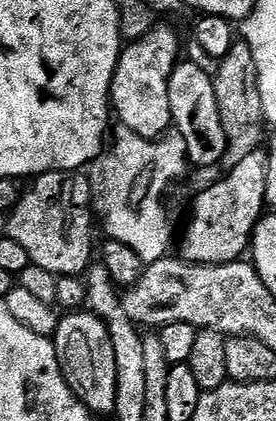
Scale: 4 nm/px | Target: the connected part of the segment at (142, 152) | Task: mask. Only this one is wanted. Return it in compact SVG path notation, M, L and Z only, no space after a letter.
M117 124L111 130L103 153L95 160L94 166L90 171L90 178L92 180L94 207L98 212L99 218L100 215L104 218L104 227L108 230L108 233L106 233L107 238L117 239L126 245L130 245L130 249L134 249L134 253L138 253L139 255L148 257L152 254L152 257L164 257L169 254L167 245L164 243L148 244L148 235L144 232L147 231L145 230L146 225L142 221L138 221L138 213L136 212L136 206L134 205L134 181L136 180L136 175L145 173L146 157L148 151L152 151L152 147L160 147L160 145L156 140L140 139L132 130Z

